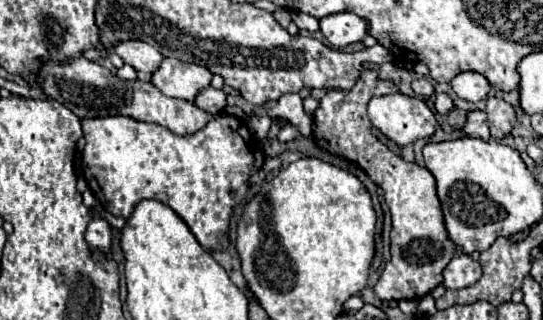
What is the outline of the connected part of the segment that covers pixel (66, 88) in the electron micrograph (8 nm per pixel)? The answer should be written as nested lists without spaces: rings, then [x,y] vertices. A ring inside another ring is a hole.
[[[78,58],[70,62],[68,66],[48,62],[44,64],[36,80],[52,100],[58,100],[66,108],[70,108],[78,118],[98,118],[98,116],[122,114],[122,116],[130,116],[136,120],[144,120],[144,122],[156,122],[180,136],[194,134],[196,130],[206,126],[208,120],[212,120],[210,114],[190,104],[188,100],[168,98],[158,88],[154,88],[150,82],[120,80],[116,74],[112,74],[104,66],[84,60],[84,58]]]

